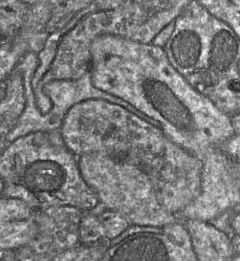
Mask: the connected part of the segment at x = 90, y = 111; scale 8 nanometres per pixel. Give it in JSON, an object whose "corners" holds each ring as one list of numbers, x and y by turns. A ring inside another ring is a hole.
{"corners":[[90,99,72,106,60,132,66,147,77,157,85,153,102,153,141,168,150,178,158,202,170,213,179,214,201,191,202,163,195,156,172,142,162,131,122,106,105,100]]}

